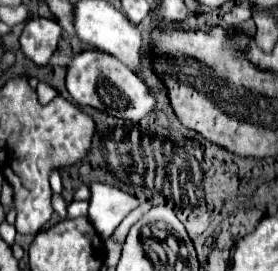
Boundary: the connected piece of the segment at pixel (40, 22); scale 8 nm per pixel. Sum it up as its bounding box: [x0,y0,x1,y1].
[19,16,61,66]

